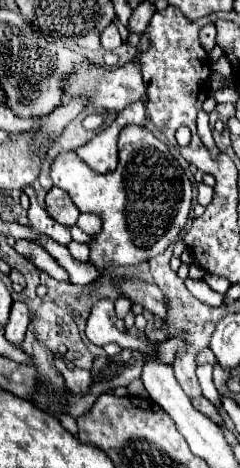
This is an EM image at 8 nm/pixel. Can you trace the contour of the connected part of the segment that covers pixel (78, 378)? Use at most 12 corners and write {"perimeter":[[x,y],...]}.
{"perimeter":[[67,368],[63,378],[75,394],[85,394],[91,386],[91,372]]}

